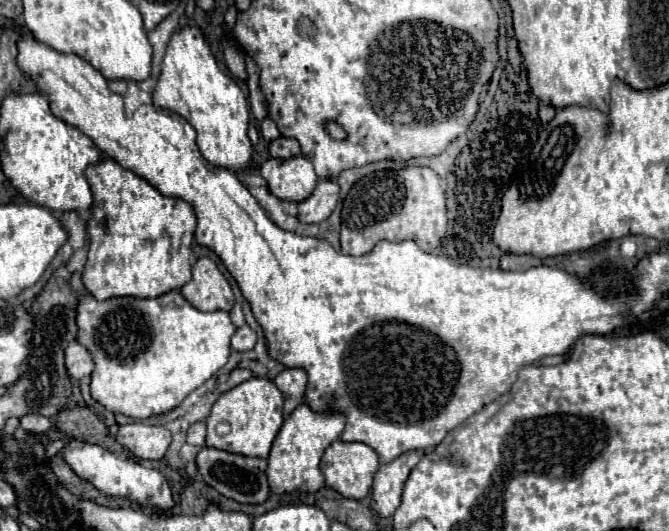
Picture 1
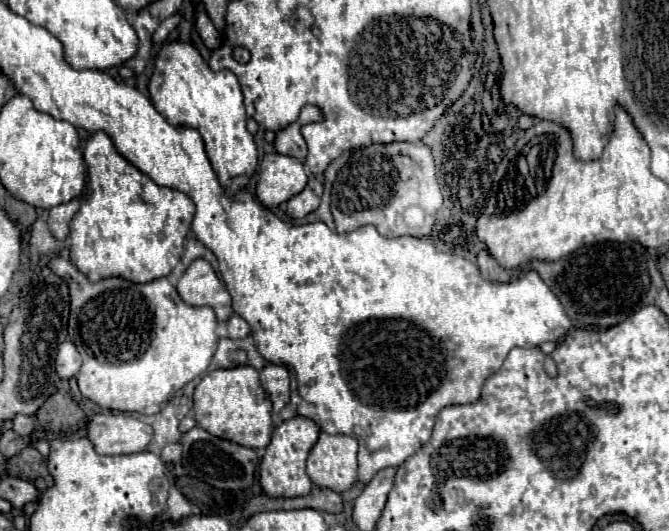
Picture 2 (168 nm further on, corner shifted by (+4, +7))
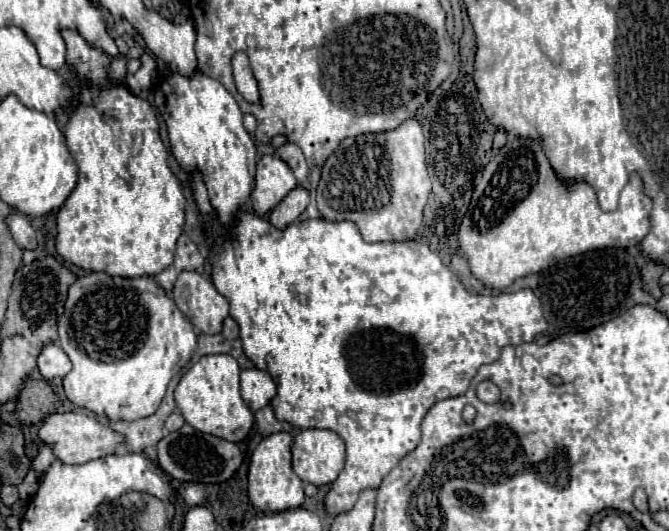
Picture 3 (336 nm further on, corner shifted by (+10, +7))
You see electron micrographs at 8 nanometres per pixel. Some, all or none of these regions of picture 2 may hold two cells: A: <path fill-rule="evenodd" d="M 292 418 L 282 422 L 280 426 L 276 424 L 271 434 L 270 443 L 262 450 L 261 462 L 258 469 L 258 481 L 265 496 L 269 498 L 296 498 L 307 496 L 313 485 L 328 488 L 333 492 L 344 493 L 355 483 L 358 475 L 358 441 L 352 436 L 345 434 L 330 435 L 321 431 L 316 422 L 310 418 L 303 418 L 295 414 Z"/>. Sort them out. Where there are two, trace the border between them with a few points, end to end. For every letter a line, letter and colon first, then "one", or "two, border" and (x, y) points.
A: two, border (321, 431), (311, 446), (305, 462), (306, 475), (313, 484)

